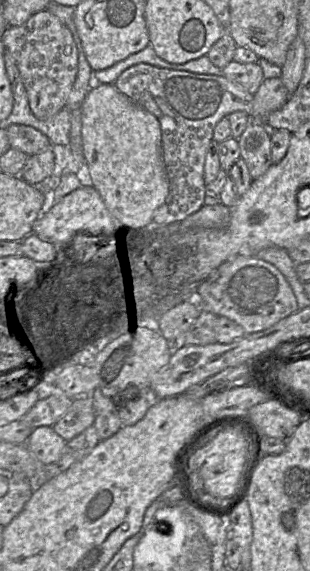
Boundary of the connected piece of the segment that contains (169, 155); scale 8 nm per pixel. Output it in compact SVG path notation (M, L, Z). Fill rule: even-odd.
M145 63L123 71L113 85L133 103L153 114L160 124L168 195L164 203L154 211L152 224L181 222L204 205L204 163L216 124L236 111L244 111L251 118L253 95L223 75L196 74Z

